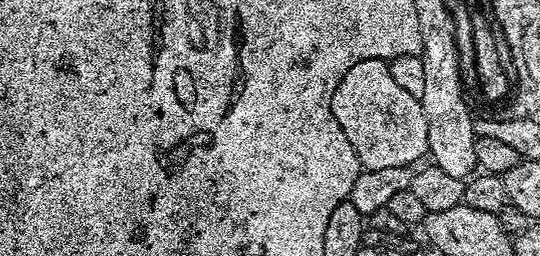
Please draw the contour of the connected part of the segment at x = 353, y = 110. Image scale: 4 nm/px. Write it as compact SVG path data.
M384 59L361 60L361 64L353 64L349 72L337 84L337 92L333 92L333 116L337 124L341 124L341 132L353 144L353 152L357 152L359 165L363 170L380 170L381 168L414 167L418 158L426 159L429 151L429 129L422 112L420 99L409 96L397 80L393 80L390 65Z

